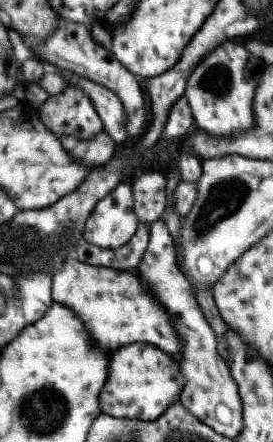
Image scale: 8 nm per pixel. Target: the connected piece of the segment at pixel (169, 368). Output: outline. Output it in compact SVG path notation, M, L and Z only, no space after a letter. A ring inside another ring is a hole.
M132 343L116 351L112 357L110 383L106 383L101 393L102 414L118 419L134 418L152 422L172 403L179 402L180 391L184 388L184 374L170 355L148 343Z

